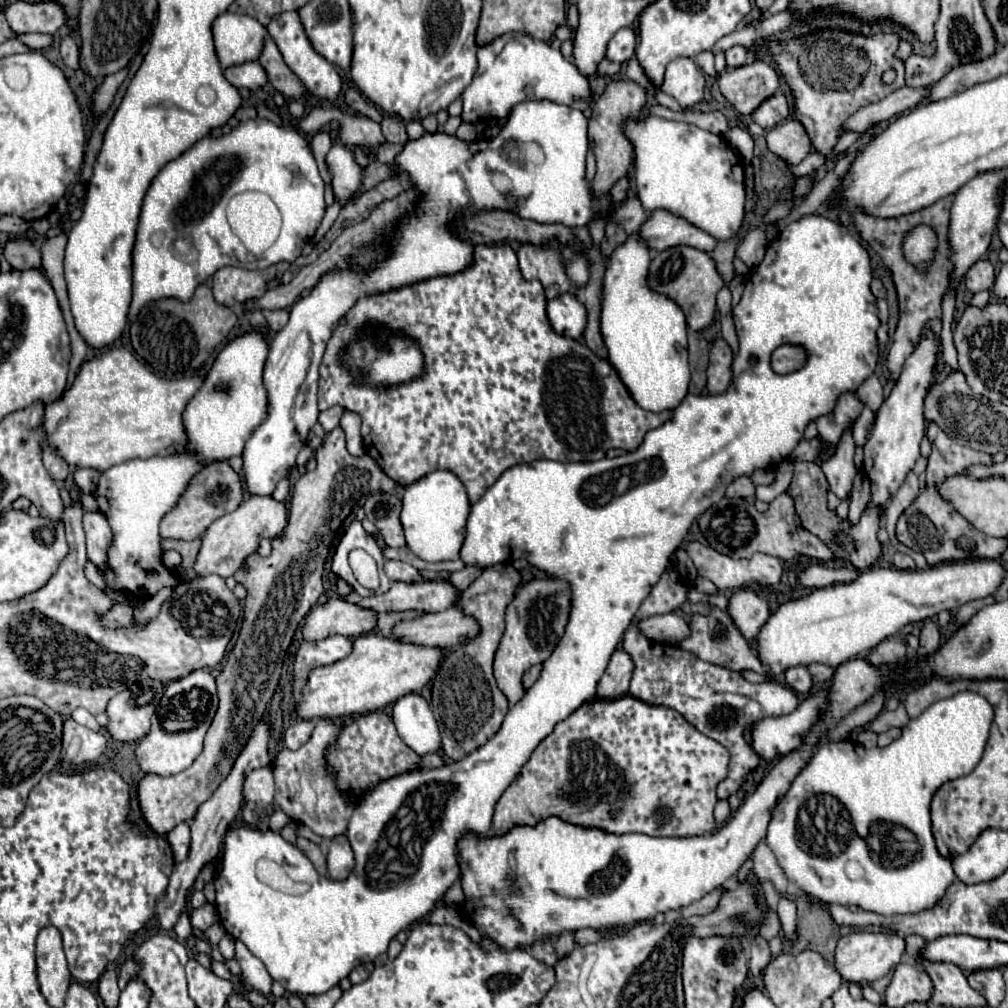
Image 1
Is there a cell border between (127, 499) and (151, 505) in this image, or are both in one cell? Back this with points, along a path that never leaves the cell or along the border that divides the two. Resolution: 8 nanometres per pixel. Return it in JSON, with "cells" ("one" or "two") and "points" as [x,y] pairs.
{"cells":"one","points":[[139,499]]}

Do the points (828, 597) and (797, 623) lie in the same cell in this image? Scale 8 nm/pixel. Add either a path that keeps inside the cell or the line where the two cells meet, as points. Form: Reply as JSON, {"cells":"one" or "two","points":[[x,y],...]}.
{"cells":"one","points":[[811,608]]}

